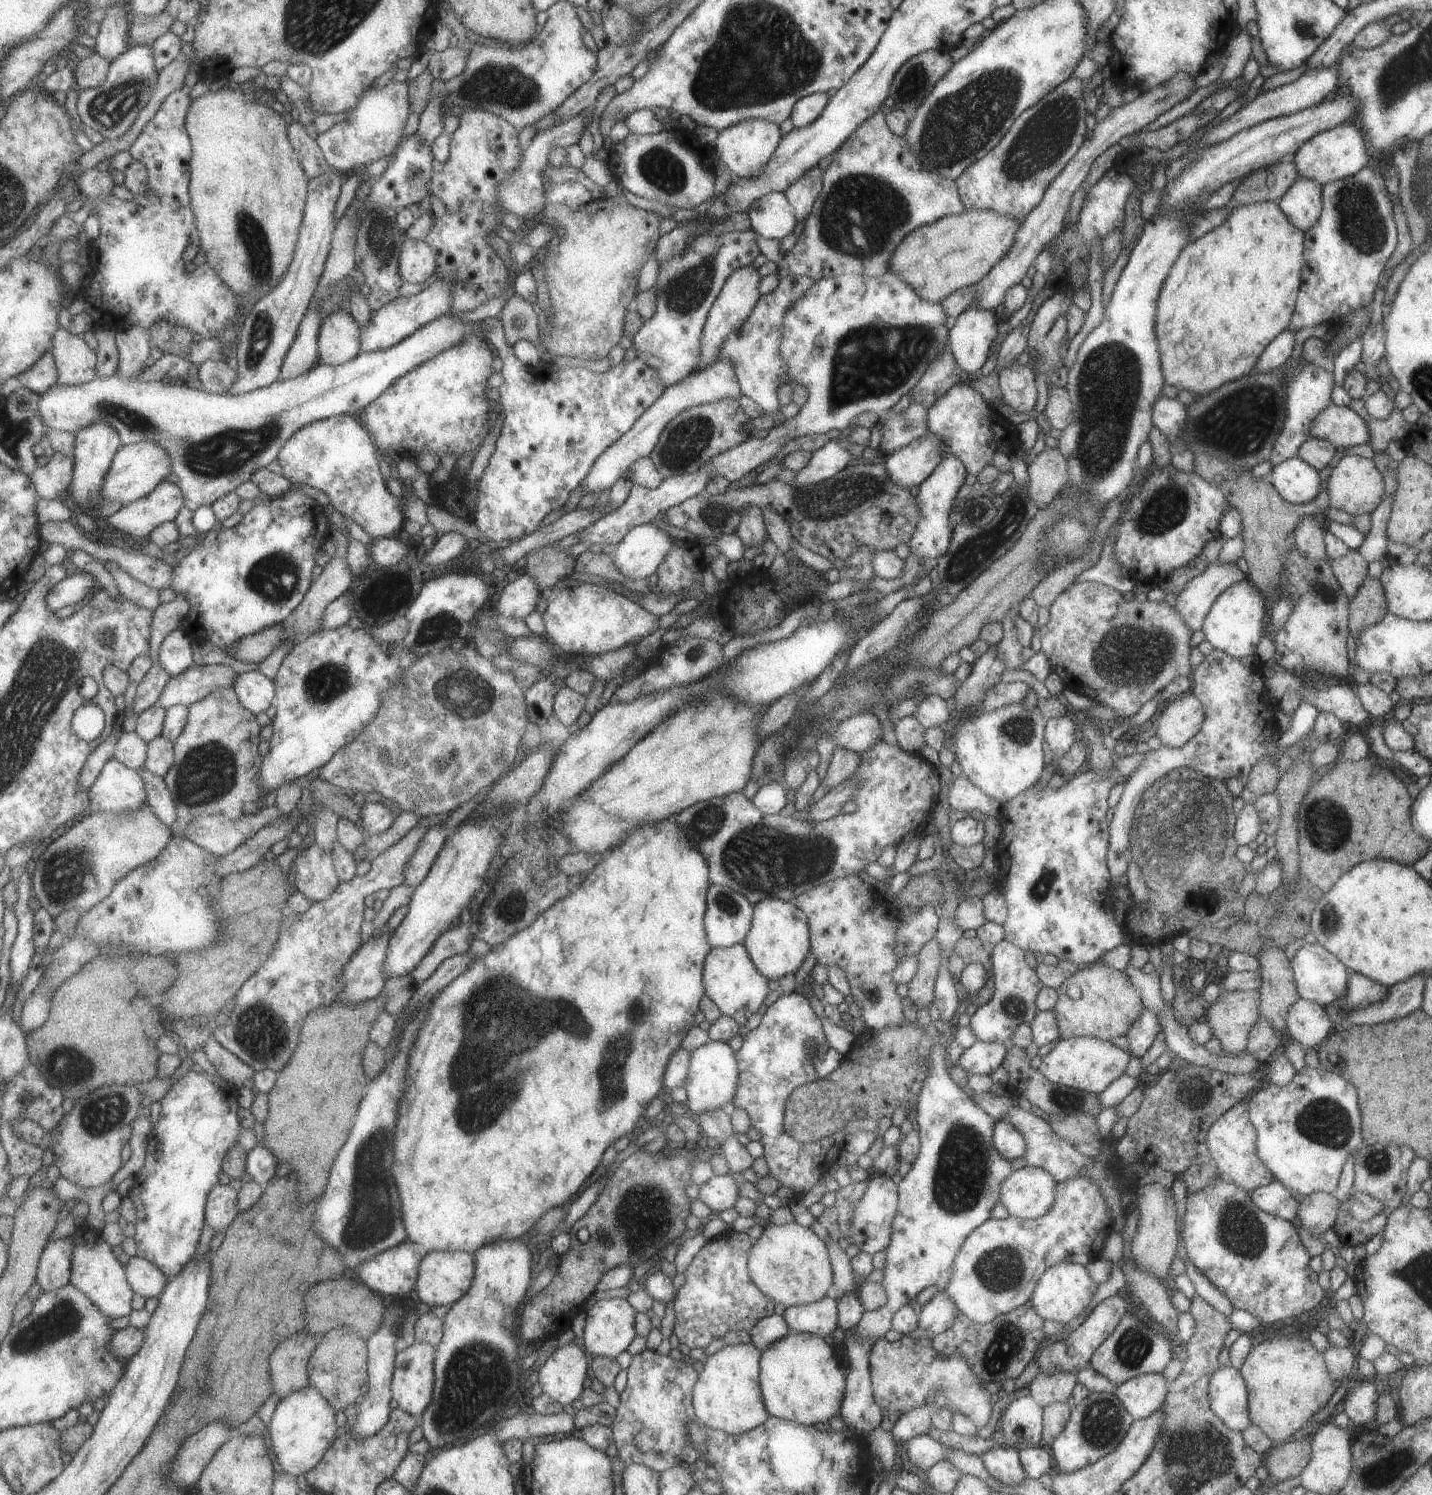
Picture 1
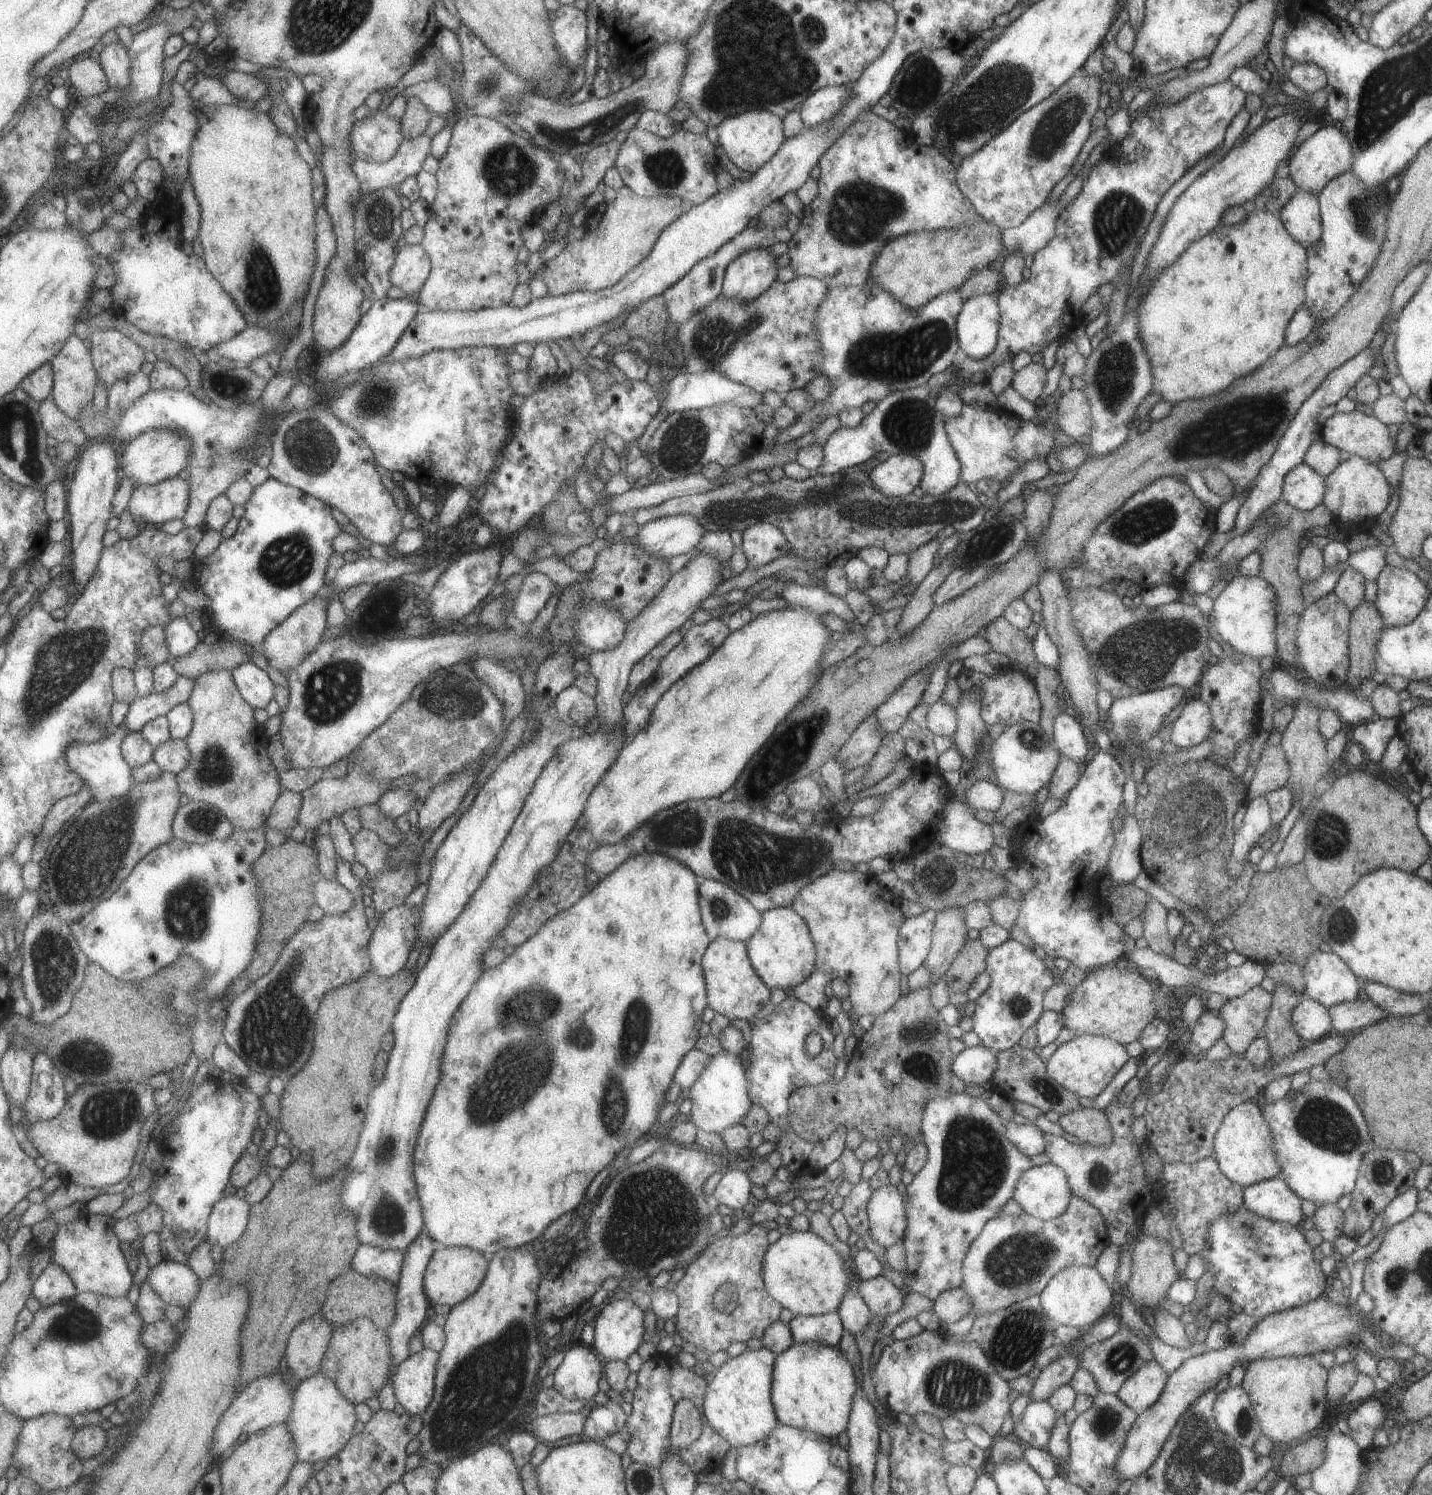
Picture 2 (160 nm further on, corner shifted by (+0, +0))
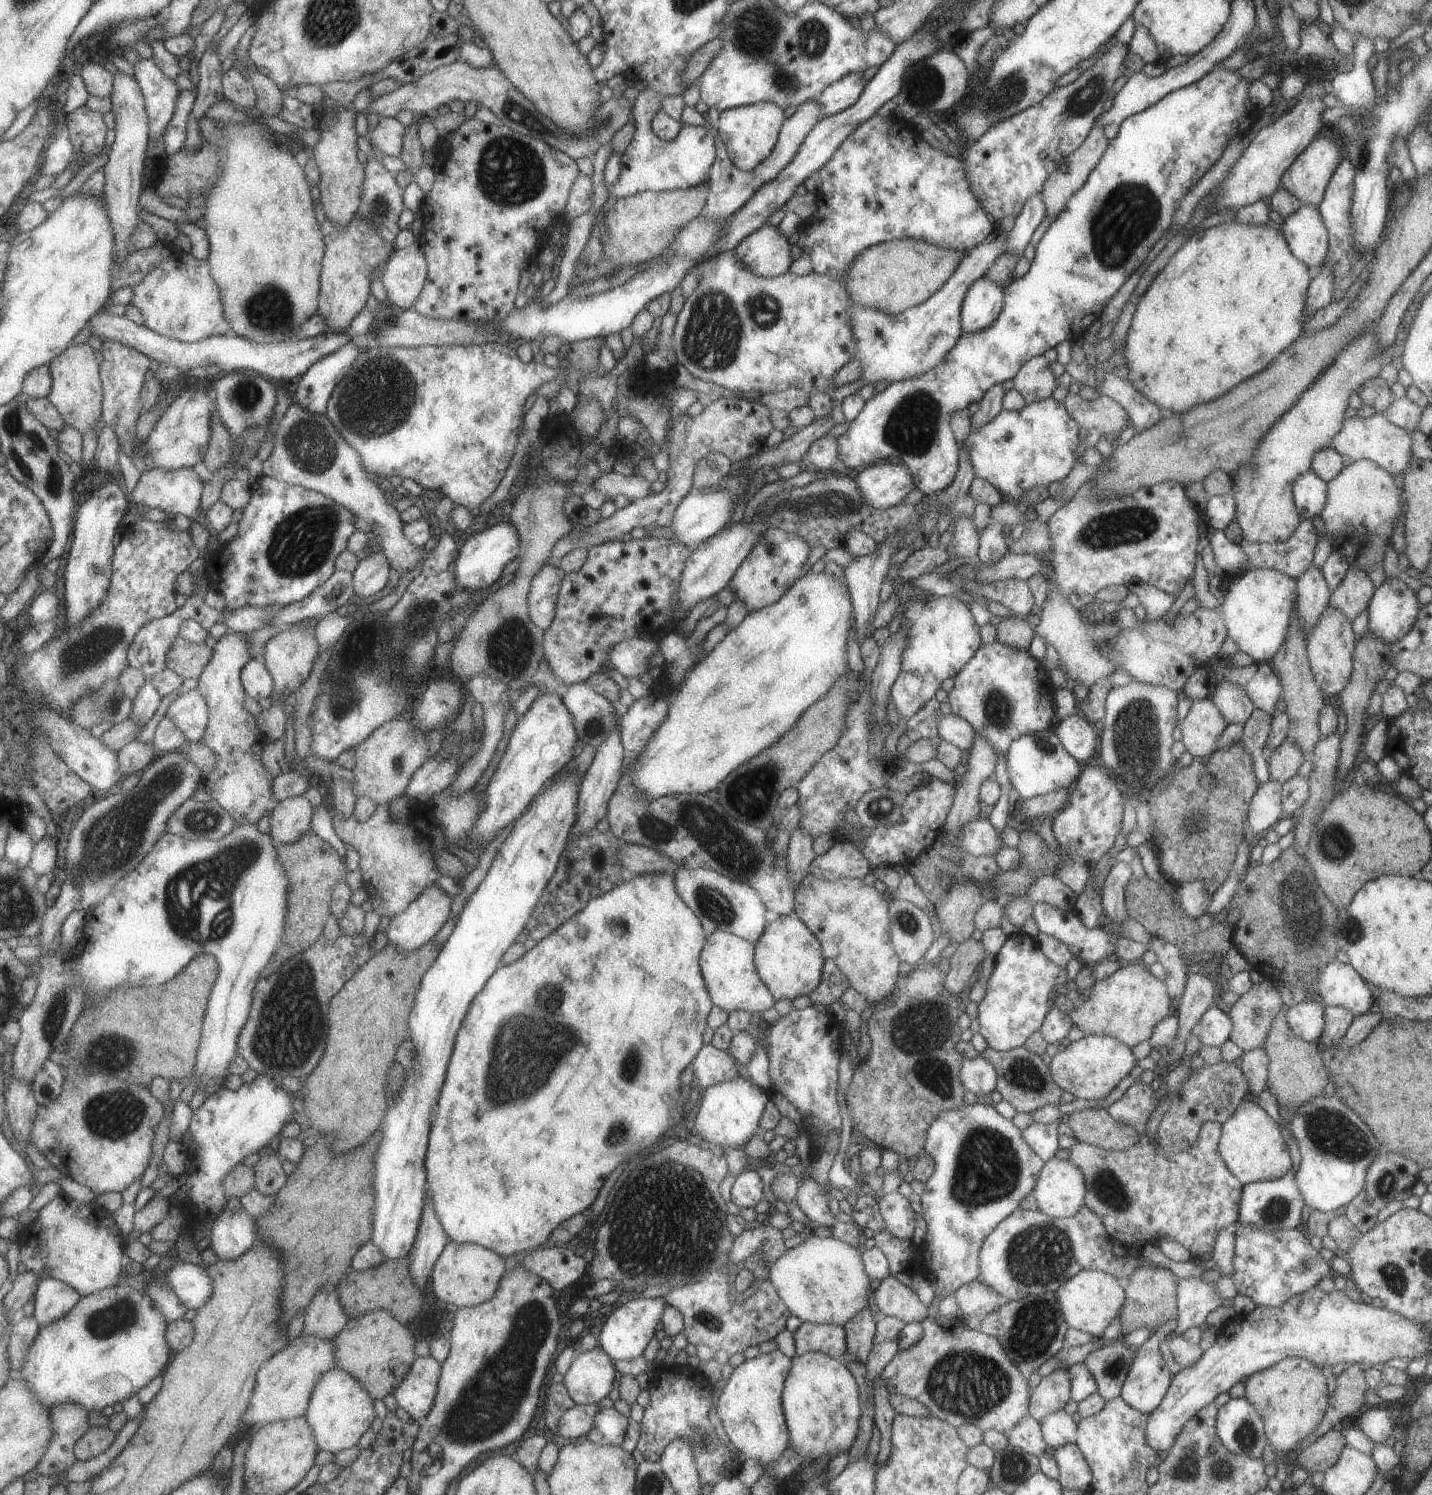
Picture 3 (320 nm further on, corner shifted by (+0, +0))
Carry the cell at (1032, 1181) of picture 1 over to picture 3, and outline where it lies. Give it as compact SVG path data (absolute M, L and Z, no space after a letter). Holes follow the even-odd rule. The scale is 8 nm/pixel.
M1053 1157L1044 1161L1030 1194L1036 1200L1037 1210L1048 1217L1072 1217L1084 1204L1087 1185L1081 1170L1069 1159Z

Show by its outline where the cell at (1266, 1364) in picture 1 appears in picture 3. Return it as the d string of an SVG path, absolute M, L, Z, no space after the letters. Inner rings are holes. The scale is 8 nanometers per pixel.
M1287 1357L1277 1364L1254 1372L1243 1380L1244 1397L1255 1407L1264 1424L1268 1444L1278 1455L1298 1450L1300 1442L1321 1422L1328 1405L1323 1369L1305 1359Z

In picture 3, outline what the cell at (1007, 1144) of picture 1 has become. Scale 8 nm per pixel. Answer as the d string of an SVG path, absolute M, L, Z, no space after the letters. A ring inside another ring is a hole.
M1033 1122L1021 1131L1024 1141L1035 1151L1042 1161L1054 1157L1059 1146L1057 1145L1057 1123L1050 1125Z

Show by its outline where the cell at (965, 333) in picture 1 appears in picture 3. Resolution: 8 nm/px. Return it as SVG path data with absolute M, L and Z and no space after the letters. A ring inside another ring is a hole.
M987 277L975 279L967 287L960 306L963 333L983 330L997 318L1003 306L1003 291L999 283Z

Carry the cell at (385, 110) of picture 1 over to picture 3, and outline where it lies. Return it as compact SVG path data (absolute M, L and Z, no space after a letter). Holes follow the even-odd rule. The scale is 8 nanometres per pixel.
M394 117L382 118L367 138L378 150L389 156L400 157L408 128Z

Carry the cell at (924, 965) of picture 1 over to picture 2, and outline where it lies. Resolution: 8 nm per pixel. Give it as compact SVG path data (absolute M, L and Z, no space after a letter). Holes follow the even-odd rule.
M951 907L936 912L930 949L923 964L930 972L929 987L943 978L944 972L966 941L967 930L963 907Z

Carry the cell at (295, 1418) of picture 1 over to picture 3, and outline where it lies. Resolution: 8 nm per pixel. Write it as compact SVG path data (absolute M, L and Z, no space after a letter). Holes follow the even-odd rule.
M339 1367L331 1369L319 1379L315 1387L310 1409L305 1415L314 1428L321 1451L339 1452L359 1444L361 1436L371 1428L377 1418L374 1396L354 1375Z

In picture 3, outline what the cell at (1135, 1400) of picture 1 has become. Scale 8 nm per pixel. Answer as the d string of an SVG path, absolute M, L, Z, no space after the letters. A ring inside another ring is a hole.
M1176 1320L1164 1322L1147 1340L1135 1348L1134 1357L1124 1378L1119 1396L1129 1406L1142 1413L1150 1413L1157 1408L1169 1388L1171 1375L1159 1352L1159 1344L1164 1342L1164 1336L1174 1329L1175 1325Z

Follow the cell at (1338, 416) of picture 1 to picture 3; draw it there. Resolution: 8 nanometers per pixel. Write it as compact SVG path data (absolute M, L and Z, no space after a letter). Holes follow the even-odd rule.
M1375 412L1373 415L1362 418L1357 415L1346 418L1343 421L1341 430L1333 436L1329 448L1336 450L1341 456L1348 456L1350 460L1369 459L1384 468L1390 475L1397 476L1403 474L1407 465L1413 460L1411 453L1411 433L1391 424L1382 413Z

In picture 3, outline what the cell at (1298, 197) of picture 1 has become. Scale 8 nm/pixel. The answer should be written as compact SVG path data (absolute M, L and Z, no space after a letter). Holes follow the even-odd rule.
M1301 205L1282 220L1279 232L1284 236L1291 254L1309 268L1316 270L1328 251L1328 232L1317 207Z

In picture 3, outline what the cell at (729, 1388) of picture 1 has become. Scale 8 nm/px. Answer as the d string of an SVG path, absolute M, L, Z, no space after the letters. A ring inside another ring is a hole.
M775 1349L768 1353L760 1353L754 1359L745 1360L734 1368L726 1380L725 1387L717 1398L716 1412L727 1438L743 1458L752 1458L764 1465L776 1461L790 1444L781 1404L782 1388L790 1366L791 1359L779 1349Z

